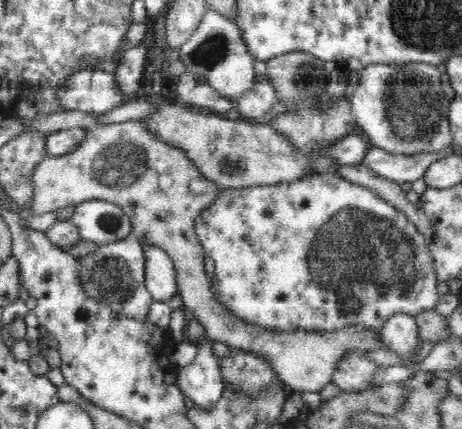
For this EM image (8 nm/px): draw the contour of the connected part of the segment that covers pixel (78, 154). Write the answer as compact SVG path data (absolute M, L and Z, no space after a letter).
M127 120L127 122L119 122L119 123L110 123L106 125L97 126L98 128L89 129L86 132L85 139L78 145L77 149L74 149L71 153L65 154L63 156L47 156L47 158L43 158L37 166L35 166L35 170L33 170L33 176L31 176L31 181L33 181L33 201L30 205L32 208L32 213L35 216L39 216L42 214L47 214L49 212L57 212L61 210L61 208L67 208L67 206L75 206L81 205L86 200L105 200L105 202L109 202L113 205L119 206L123 213L129 218L130 223L132 224L132 233L140 240L140 242L145 242L146 244L154 244L154 246L158 246L162 248L167 256L173 261L173 266L176 272L177 286L180 292L184 308L186 309L188 316L192 316L197 318L197 320L203 325L205 328L205 341L215 341L221 342L221 344L226 344L230 349L237 349L239 351L247 351L247 353L253 353L255 357L266 358L272 369L278 374L278 377L282 382L287 386L290 392L319 392L321 388L323 388L326 384L331 382L331 378L333 373L335 372L336 363L339 358L345 354L345 352L349 351L357 351L366 352L367 350L381 350L381 348L385 347L385 343L382 342L382 338L378 338L378 334L372 334L370 330L366 330L366 328L360 328L360 326L356 326L356 324L351 324L351 326L345 326L345 328L341 328L341 330L331 330L331 332L307 332L306 330L295 330L295 332L284 332L284 330L268 330L268 328L262 328L262 326L256 326L256 324L249 324L248 322L241 322L238 318L235 318L230 310L226 310L223 308L223 304L219 304L217 299L214 297L214 292L212 289L212 284L209 283L207 275L205 275L205 267L203 260L205 260L206 252L202 247L202 244L199 242L197 235L195 234L195 226L196 219L206 210L210 208L210 205L213 205L216 202L217 194L221 192L222 186L215 184L213 181L206 179L204 175L201 174L197 165L187 157L187 154L181 148L175 148L170 146L170 144L166 144L162 142L159 138L156 138L148 130L147 125L143 123L143 121L138 120Z

